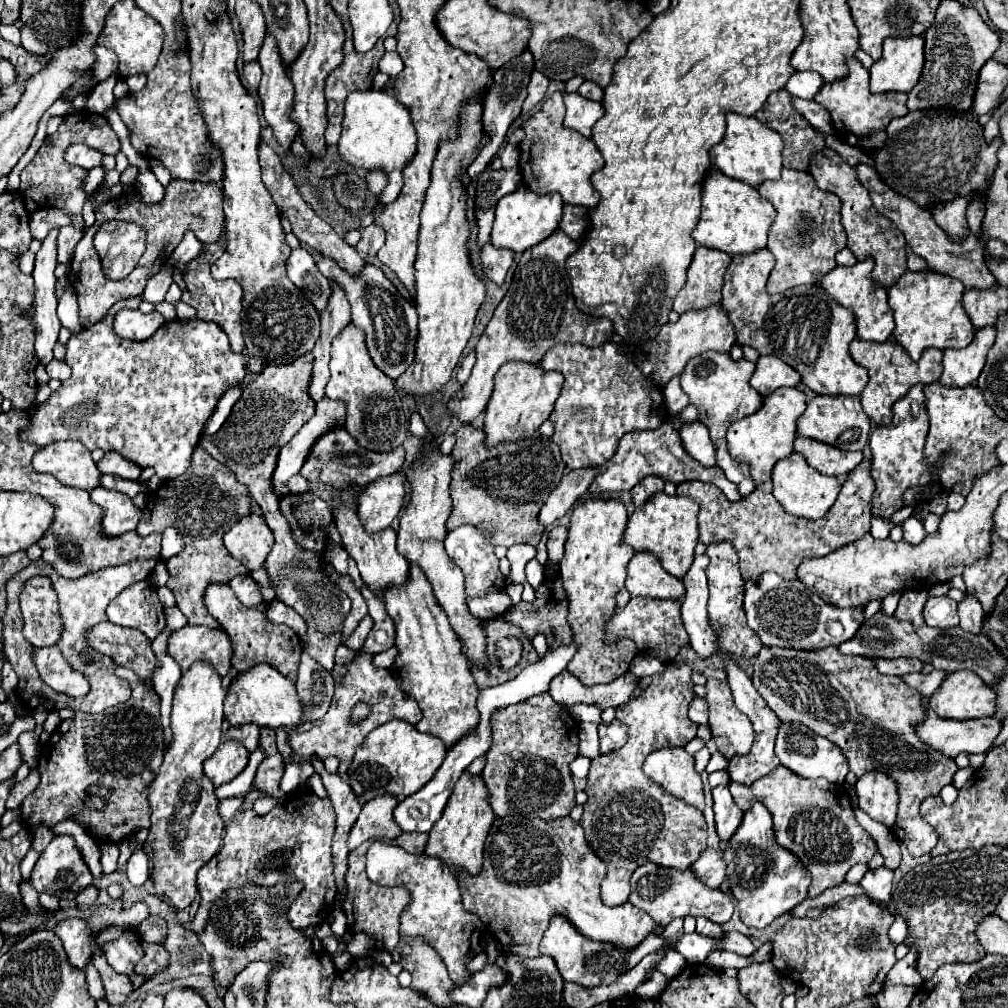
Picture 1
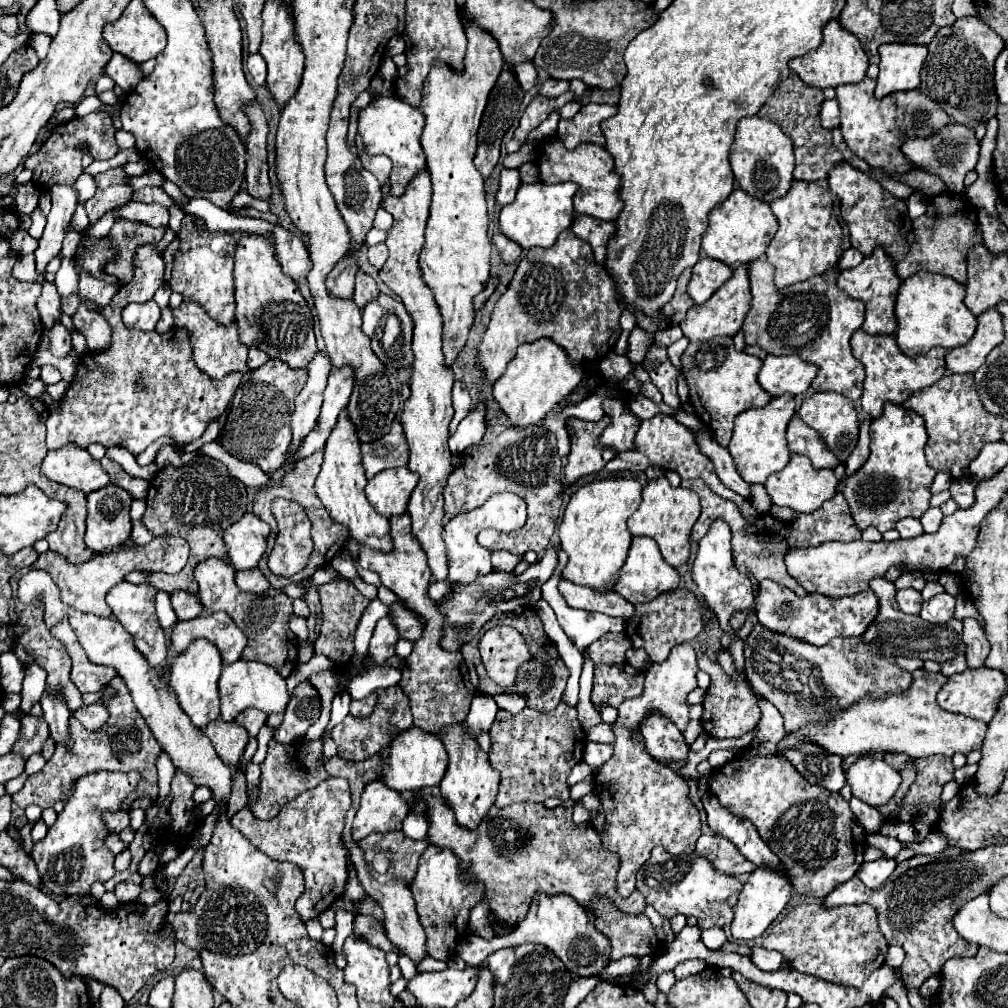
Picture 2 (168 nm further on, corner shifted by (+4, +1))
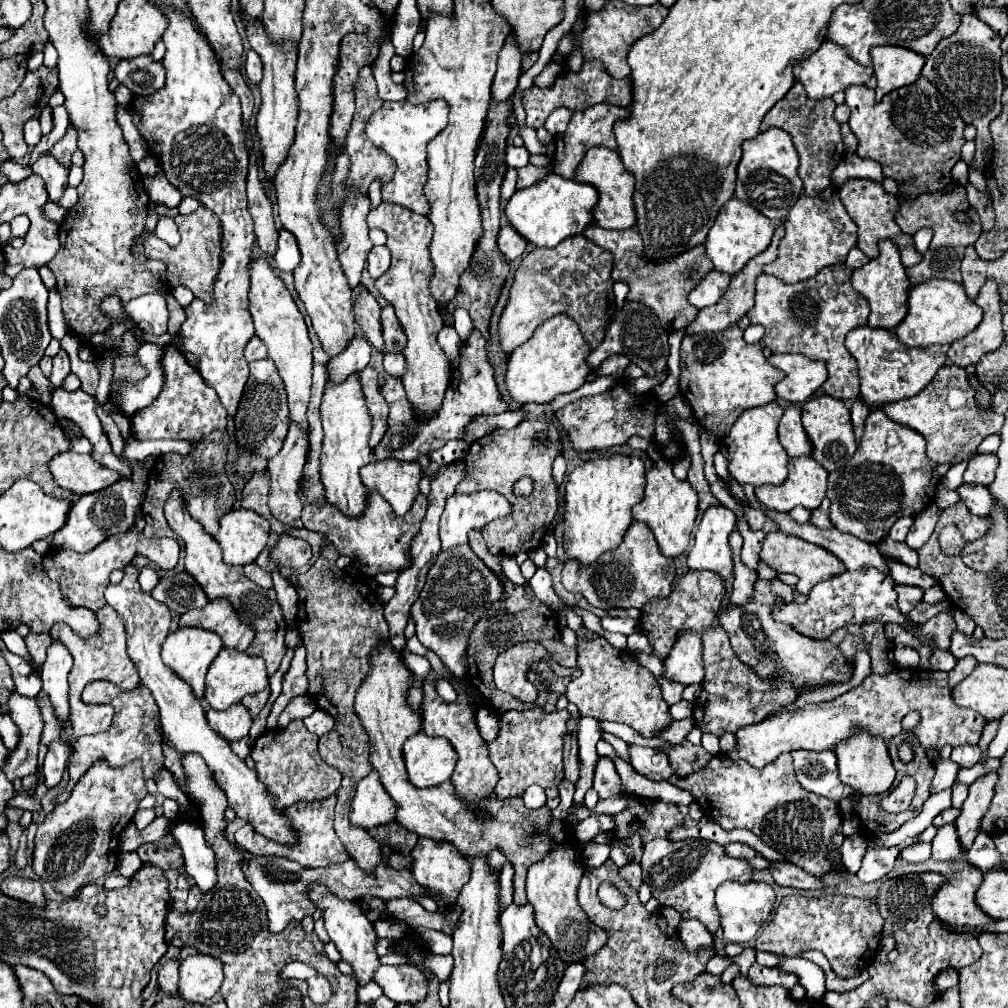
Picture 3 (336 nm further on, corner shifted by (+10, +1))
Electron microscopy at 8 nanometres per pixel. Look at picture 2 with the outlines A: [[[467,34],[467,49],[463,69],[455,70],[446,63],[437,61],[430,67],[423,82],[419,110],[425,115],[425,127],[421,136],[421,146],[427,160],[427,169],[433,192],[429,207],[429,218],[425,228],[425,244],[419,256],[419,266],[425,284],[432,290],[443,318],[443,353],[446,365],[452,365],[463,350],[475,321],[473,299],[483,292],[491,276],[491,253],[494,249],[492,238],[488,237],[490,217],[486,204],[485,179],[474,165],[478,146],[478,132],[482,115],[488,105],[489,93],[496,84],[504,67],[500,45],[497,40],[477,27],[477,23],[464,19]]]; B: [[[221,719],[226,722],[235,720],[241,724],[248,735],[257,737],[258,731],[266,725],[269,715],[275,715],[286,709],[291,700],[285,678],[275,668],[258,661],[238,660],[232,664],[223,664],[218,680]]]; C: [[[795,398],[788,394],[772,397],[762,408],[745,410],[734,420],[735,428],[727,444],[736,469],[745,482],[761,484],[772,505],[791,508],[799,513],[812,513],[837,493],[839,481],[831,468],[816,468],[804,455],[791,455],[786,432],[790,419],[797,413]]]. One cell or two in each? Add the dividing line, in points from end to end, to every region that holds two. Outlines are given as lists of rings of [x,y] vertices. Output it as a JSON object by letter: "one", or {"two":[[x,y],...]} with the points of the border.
{"A":"one","B":{"two":[[269,714],[255,707],[248,707],[235,719]]},"C":{"two":[[791,455],[787,464],[774,472],[763,485]]}}

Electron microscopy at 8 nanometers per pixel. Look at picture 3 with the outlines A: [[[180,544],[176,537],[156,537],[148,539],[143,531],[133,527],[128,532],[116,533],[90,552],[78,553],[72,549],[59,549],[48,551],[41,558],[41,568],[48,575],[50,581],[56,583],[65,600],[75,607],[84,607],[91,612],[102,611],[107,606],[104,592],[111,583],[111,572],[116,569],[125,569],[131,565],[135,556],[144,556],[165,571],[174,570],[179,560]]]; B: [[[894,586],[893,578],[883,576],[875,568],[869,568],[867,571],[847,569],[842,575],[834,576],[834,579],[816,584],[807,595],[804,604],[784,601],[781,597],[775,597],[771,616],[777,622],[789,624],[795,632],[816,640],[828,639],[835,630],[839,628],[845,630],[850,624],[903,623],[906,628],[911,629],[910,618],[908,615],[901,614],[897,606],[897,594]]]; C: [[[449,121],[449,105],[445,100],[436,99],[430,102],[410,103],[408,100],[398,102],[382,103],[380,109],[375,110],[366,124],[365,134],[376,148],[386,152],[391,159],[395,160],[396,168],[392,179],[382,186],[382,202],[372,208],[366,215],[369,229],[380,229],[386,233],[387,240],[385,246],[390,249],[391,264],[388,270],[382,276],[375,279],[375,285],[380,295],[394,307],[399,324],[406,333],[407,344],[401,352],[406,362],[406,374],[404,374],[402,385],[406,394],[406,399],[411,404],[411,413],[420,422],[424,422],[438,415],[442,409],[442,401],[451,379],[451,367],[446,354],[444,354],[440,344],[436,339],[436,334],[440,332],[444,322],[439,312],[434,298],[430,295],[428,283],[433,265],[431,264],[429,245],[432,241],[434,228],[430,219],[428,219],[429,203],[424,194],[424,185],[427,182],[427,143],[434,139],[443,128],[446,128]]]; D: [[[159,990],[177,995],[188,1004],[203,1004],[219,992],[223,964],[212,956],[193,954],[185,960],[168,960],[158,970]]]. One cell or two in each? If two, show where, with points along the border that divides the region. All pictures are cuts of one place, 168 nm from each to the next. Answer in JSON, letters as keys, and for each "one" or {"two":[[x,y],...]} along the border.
{"A":"one","B":"one","C":{"two":[[382,199],[407,207],[416,213],[426,215]]},"D":{"two":[[181,961],[178,965],[177,994]]}}

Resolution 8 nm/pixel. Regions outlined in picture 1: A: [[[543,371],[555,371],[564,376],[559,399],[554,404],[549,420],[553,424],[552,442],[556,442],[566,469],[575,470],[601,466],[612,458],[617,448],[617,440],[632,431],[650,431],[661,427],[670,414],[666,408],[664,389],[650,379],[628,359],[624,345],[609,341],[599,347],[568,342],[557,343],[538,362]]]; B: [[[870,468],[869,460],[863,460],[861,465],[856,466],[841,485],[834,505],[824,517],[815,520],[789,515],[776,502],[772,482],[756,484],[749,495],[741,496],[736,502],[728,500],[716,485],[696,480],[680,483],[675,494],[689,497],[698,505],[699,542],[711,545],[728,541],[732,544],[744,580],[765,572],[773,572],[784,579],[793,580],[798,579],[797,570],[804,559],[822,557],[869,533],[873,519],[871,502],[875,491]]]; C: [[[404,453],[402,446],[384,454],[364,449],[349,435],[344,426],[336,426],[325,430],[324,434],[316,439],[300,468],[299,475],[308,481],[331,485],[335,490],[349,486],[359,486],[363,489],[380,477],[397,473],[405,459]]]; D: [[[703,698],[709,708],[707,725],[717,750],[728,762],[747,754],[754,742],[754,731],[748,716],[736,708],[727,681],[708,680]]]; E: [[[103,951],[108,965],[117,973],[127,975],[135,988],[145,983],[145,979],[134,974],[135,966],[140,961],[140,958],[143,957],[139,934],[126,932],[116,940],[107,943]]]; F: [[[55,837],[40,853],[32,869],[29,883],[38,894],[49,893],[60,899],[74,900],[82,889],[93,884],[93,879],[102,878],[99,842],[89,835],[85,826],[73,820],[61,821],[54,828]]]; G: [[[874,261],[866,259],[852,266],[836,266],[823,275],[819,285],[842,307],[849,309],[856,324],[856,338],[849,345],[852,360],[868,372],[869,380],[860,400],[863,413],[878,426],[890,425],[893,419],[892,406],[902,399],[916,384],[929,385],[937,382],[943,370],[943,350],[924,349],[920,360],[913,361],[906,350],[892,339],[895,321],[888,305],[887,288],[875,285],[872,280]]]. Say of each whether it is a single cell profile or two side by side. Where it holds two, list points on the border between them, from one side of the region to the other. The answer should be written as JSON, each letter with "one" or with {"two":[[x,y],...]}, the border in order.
{"A":"one","B":"one","C":"one","D":"one","E":"one","F":{"two":[[55,835],[59,833],[68,834],[73,839],[82,860],[94,878]]},"G":{"two":[[856,338],[879,342],[891,339]]}}

